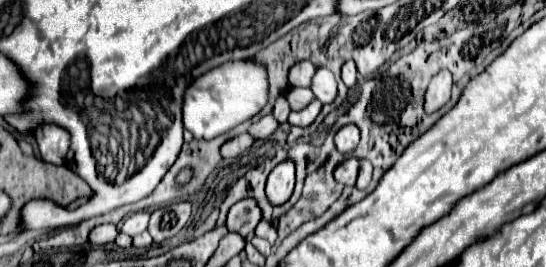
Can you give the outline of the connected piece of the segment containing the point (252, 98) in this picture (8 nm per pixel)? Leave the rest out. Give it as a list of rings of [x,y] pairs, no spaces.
[[[236,61],[218,65],[194,79],[184,91],[182,103],[182,123],[196,139],[214,139],[238,123],[254,117],[268,101],[268,79],[266,69],[252,61]]]

